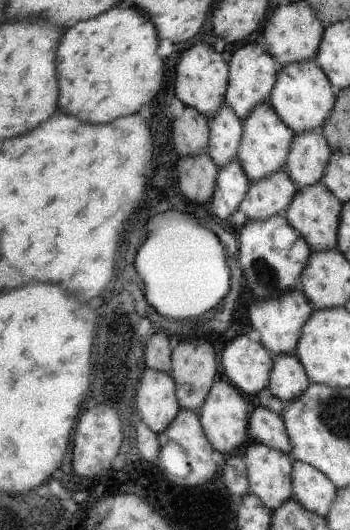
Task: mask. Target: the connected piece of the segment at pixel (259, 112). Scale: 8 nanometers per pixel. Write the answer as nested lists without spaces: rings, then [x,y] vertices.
[[[266,101],[252,106],[250,114],[241,121],[241,129],[242,134],[240,134],[240,142],[238,142],[238,150],[236,150],[236,160],[249,182],[258,182],[258,180],[266,178],[268,174],[274,174],[274,172],[284,169],[293,132],[284,122],[280,122],[280,118],[276,116],[276,112]]]

